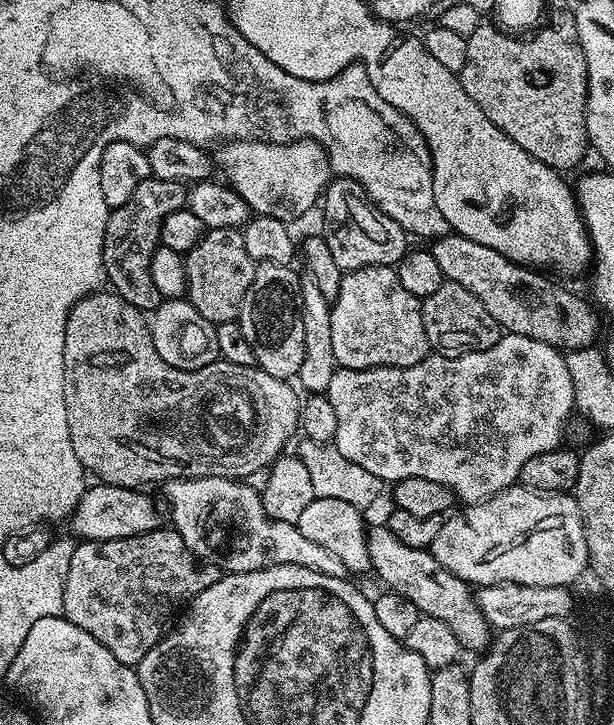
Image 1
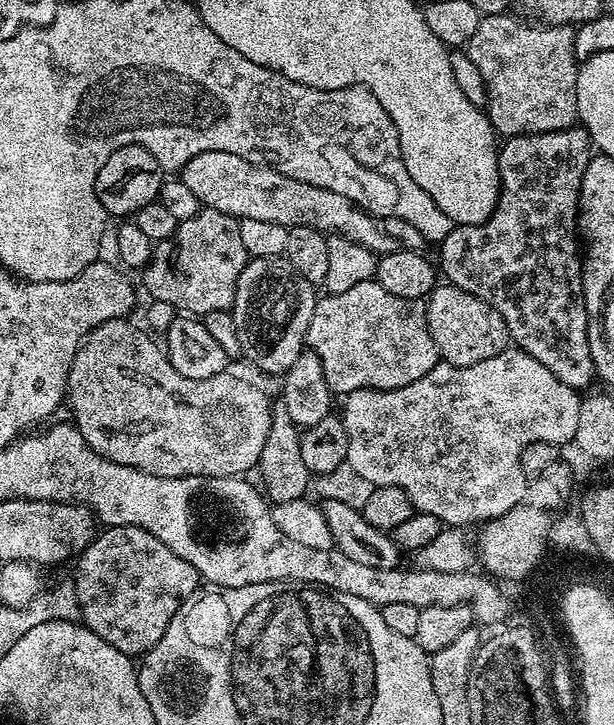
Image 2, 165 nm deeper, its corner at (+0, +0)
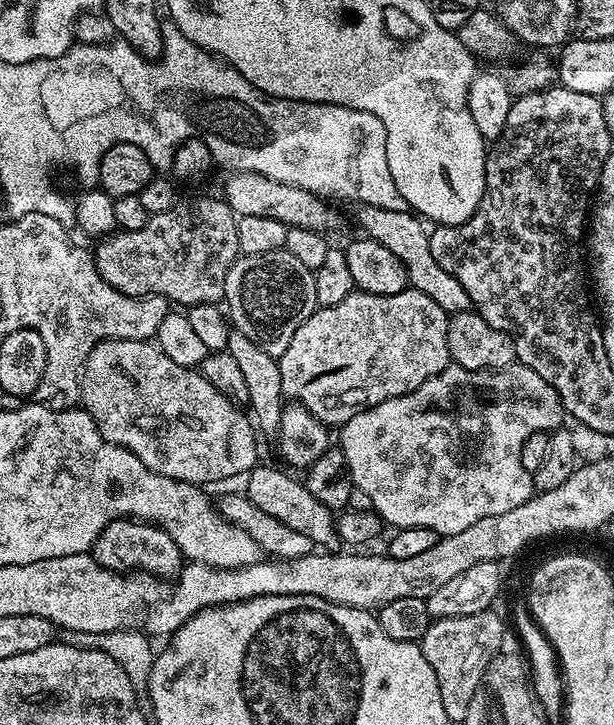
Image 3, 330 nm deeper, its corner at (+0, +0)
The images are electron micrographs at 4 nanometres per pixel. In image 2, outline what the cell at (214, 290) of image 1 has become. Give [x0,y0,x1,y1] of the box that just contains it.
[142,206,249,318]

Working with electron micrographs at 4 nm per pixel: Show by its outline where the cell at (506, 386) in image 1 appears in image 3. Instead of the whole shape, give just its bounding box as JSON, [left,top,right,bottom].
[338,362,566,537]

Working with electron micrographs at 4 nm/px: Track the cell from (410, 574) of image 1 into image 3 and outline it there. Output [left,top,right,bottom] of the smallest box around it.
[246,466,338,550]

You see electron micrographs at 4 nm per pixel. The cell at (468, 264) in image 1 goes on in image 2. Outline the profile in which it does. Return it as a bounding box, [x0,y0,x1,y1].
[179,150,425,257]

